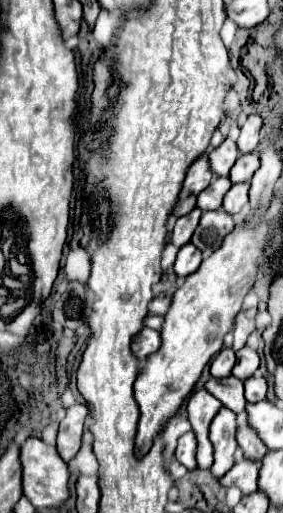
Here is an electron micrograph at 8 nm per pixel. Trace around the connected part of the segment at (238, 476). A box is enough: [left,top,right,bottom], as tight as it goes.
[219,459,259,495]

